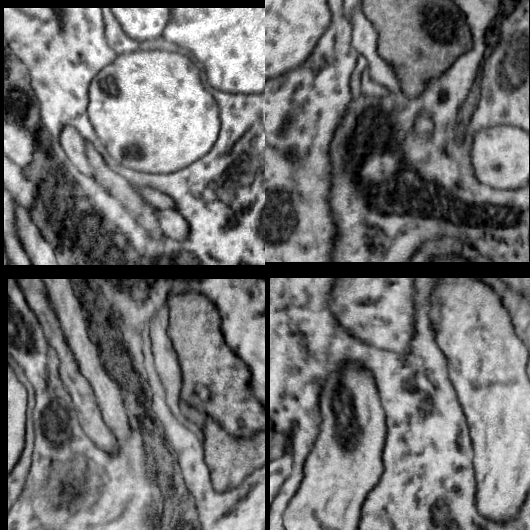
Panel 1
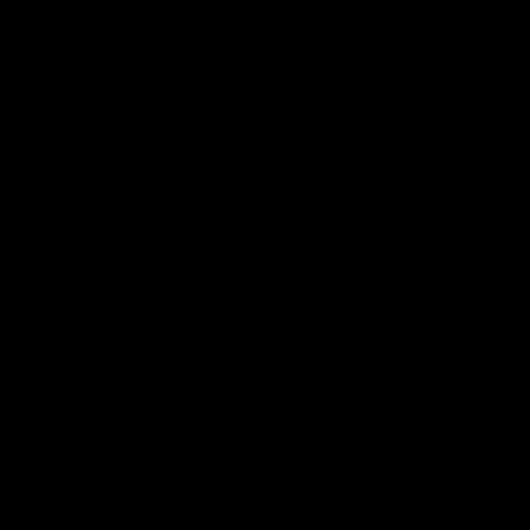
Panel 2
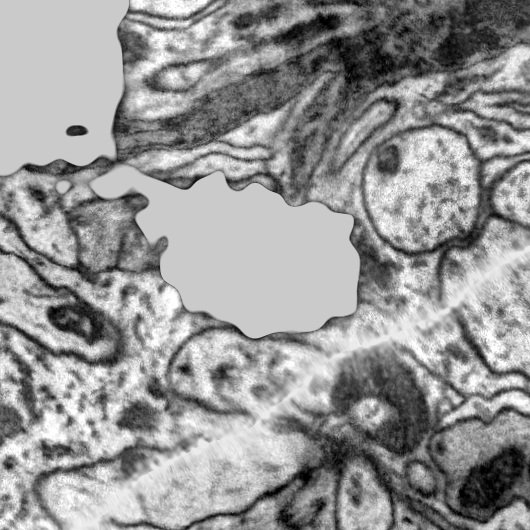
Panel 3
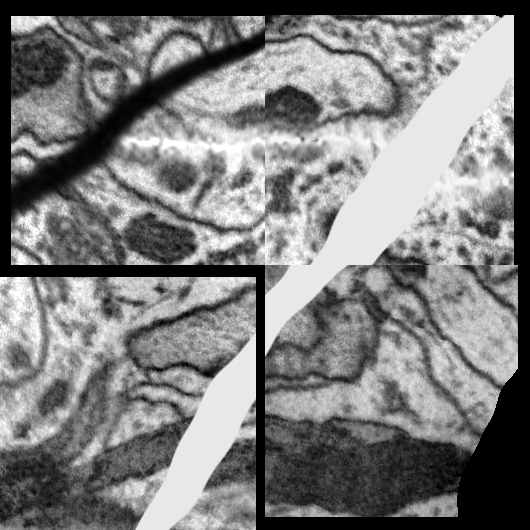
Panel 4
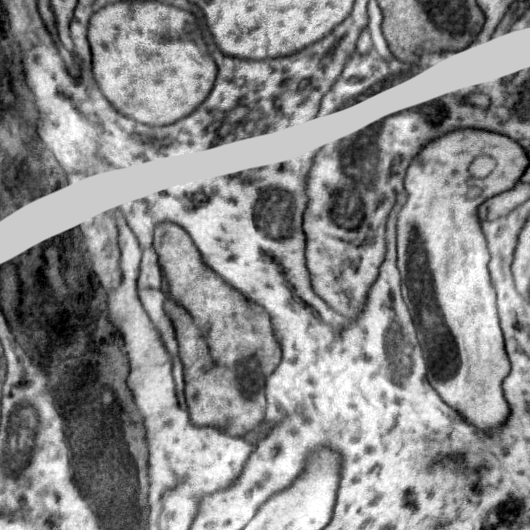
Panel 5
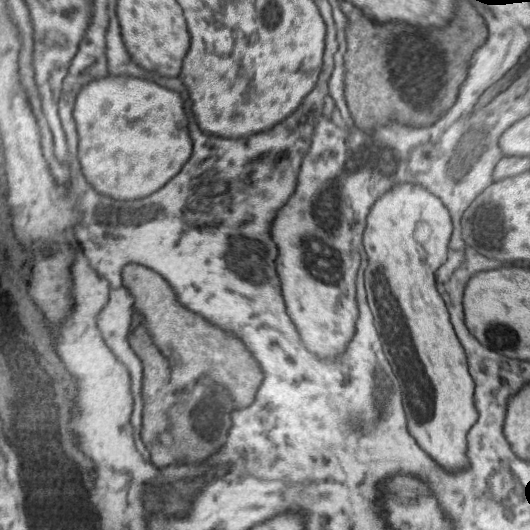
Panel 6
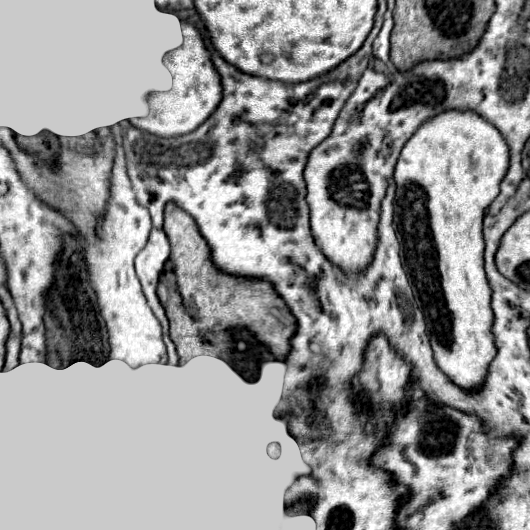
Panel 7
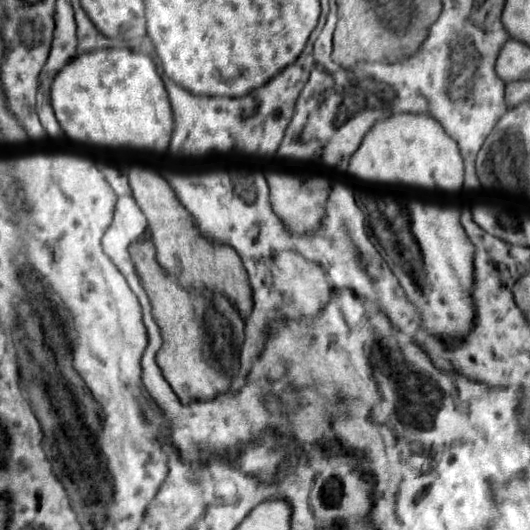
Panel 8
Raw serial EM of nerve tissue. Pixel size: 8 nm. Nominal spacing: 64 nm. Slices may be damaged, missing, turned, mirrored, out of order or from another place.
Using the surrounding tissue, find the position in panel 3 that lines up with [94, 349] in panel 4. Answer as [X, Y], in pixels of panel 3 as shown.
[321, 182]

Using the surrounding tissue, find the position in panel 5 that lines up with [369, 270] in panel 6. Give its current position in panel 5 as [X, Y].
[399, 207]

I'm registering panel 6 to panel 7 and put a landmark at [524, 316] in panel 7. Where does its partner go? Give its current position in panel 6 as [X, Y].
[496, 382]

